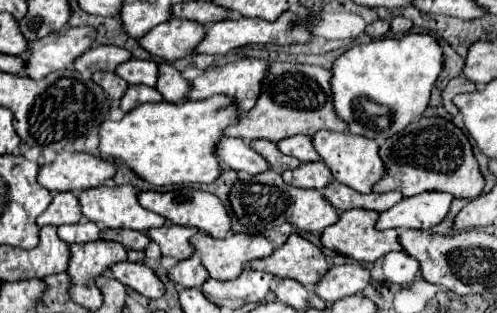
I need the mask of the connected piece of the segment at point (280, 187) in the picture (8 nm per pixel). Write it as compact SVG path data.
M274 170L260 172L256 176L240 176L228 194L228 202L234 216L244 228L242 232L246 234L266 234L266 230L284 222L296 226L298 230L320 234L326 226L332 226L338 220L338 212L328 204L328 200L324 200L320 190L304 190L290 186Z

